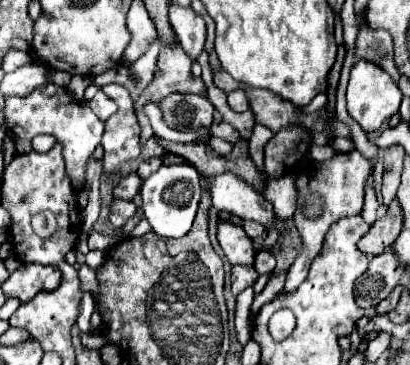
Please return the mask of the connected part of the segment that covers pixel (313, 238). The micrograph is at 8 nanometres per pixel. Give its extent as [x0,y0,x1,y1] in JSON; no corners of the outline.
[283,150,371,294]

